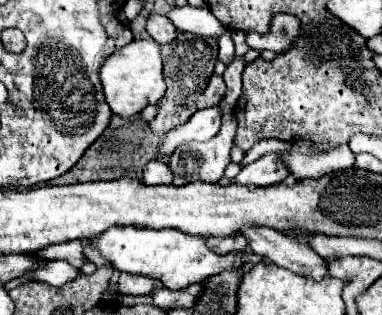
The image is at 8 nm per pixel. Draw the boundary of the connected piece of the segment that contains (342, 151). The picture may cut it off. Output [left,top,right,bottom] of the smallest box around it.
[282,140,354,180]

